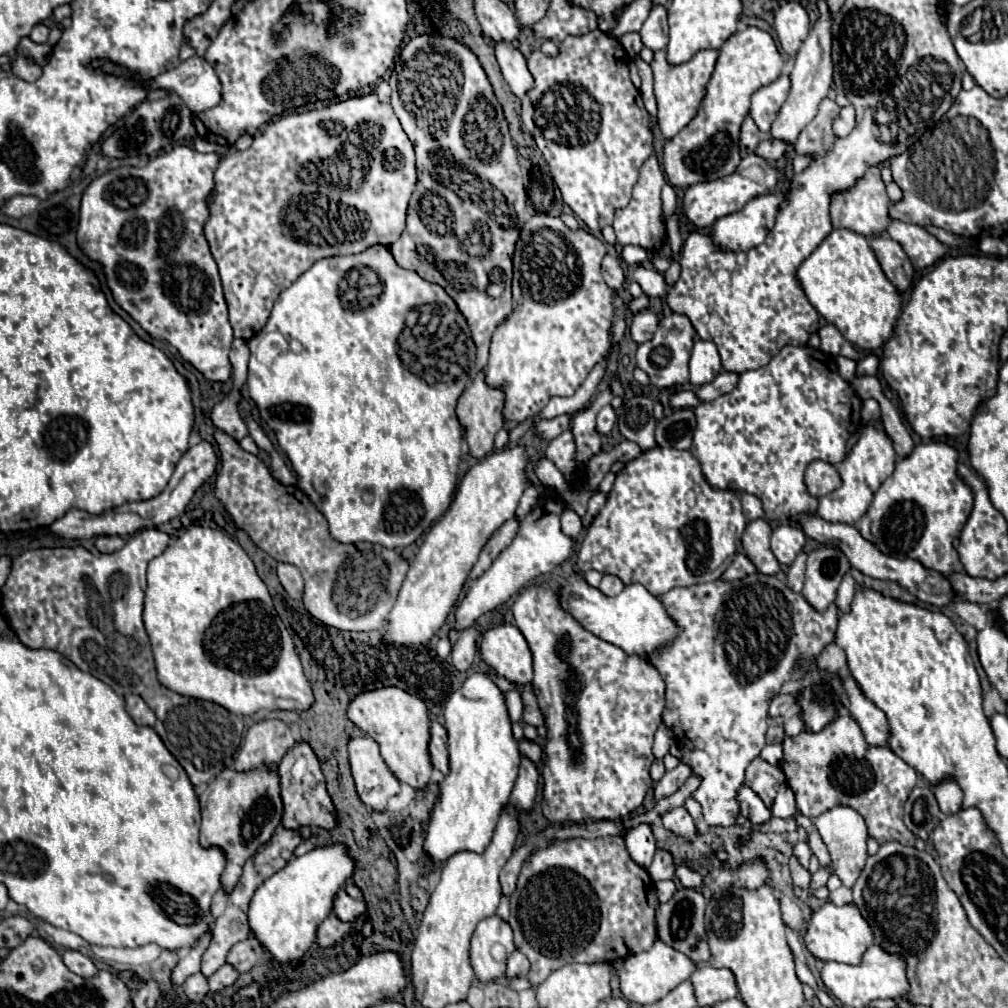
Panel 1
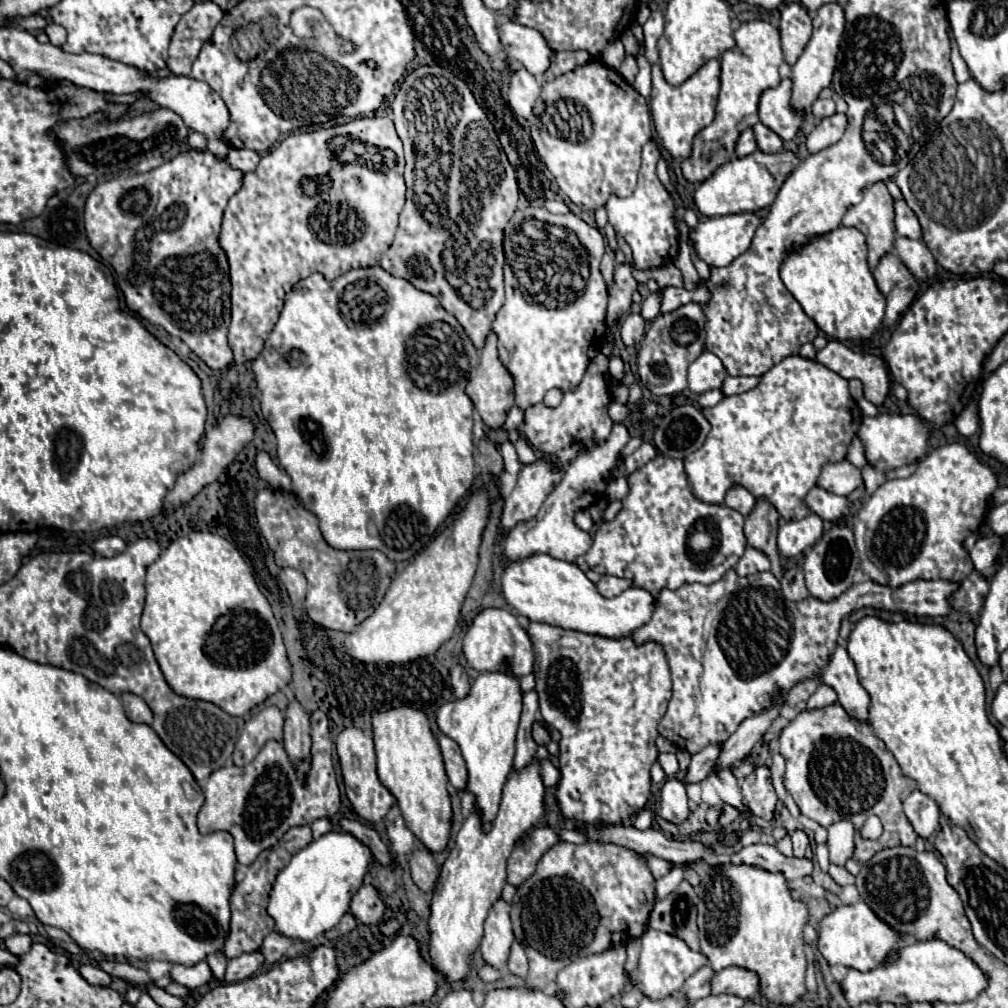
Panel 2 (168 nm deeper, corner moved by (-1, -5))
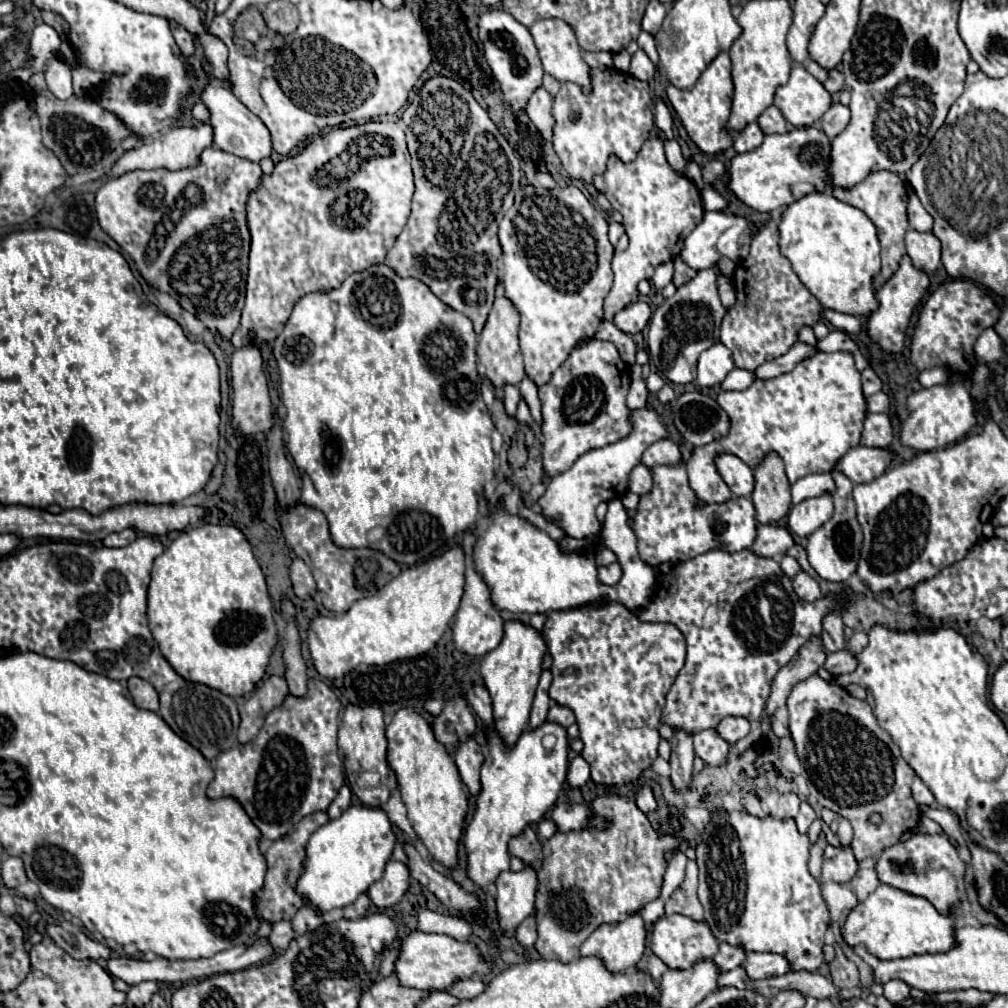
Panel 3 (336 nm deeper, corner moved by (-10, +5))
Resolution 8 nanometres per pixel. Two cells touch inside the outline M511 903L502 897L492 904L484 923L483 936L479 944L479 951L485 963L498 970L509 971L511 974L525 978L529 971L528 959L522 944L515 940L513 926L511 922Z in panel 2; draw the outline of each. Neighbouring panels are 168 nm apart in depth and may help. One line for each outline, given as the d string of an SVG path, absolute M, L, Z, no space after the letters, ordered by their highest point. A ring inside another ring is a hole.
M502 897L492 904L484 923L479 951L485 963L498 970L507 968L507 959L515 940L511 922L511 903Z
M517 940L512 942L506 969L511 974L519 976L519 978L525 978L529 971L529 964L525 949Z

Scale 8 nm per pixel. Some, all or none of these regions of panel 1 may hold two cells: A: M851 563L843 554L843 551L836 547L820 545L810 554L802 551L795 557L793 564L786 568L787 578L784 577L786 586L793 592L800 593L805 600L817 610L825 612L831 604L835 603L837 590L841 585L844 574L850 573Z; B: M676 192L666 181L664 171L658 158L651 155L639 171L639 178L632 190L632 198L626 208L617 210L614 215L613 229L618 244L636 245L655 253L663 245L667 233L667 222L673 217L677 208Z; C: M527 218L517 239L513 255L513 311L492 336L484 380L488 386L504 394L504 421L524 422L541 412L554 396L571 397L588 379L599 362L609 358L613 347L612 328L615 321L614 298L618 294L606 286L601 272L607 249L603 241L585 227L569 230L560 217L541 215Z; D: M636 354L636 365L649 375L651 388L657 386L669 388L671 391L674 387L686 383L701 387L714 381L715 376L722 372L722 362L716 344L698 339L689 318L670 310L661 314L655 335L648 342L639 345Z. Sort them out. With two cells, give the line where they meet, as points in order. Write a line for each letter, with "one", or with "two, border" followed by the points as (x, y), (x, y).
A: two, border (808, 554), (805, 561), (804, 579), (800, 593)
B: two, border (666, 183), (662, 186), (660, 193), (661, 215), (665, 223)
C: one
D: two, border (696, 337), (688, 359), (689, 383)

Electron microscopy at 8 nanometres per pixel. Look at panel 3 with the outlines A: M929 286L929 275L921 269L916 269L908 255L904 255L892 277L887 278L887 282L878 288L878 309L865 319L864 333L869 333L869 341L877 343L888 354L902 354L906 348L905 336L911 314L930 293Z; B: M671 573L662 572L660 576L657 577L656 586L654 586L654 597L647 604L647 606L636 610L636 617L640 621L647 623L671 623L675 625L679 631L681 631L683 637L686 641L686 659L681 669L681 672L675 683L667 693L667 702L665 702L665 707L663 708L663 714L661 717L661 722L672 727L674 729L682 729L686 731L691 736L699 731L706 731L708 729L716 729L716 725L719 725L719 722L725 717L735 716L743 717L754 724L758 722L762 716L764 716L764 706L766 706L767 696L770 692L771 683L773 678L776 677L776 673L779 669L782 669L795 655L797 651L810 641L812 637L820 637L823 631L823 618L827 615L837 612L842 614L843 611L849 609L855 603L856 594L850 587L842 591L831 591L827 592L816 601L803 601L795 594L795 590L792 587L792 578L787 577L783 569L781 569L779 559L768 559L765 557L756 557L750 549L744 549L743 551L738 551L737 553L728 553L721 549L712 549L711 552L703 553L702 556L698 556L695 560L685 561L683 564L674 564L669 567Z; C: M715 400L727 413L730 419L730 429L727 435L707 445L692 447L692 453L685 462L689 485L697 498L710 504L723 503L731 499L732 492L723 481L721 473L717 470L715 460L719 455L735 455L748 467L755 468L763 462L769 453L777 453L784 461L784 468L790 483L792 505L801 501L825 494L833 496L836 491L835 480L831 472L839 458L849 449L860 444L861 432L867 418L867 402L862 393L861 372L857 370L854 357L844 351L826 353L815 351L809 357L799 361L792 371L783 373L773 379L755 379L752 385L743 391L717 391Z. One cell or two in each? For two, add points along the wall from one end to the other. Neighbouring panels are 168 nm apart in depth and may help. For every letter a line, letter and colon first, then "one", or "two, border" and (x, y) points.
A: one
B: one
C: two, border (830, 473), (812, 472), (801, 476), (790, 484)

